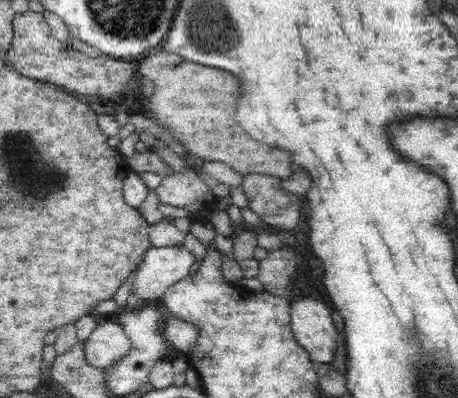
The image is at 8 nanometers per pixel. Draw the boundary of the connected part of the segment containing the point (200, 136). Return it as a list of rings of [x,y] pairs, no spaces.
[[[151,51],[146,58],[138,60],[140,75],[154,83],[154,93],[148,98],[146,105],[153,117],[176,142],[180,142],[184,150],[188,151],[199,162],[219,161],[228,164],[234,171],[243,175],[264,174],[282,181],[290,177],[293,172],[293,163],[288,159],[288,153],[282,149],[272,149],[262,143],[252,141],[240,127],[236,127],[236,121],[232,115],[236,113],[236,95],[240,95],[240,83],[232,73],[216,71],[210,67],[201,66],[178,55],[166,54],[166,52]]]

